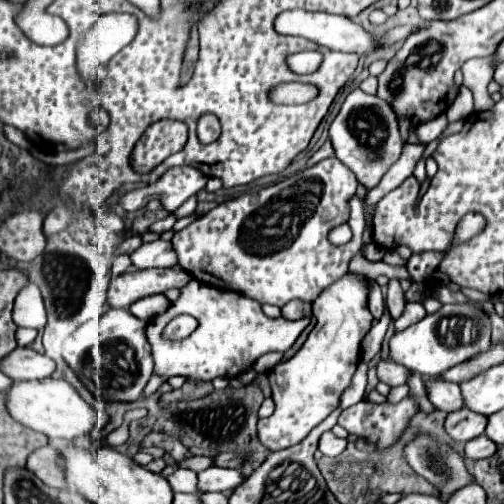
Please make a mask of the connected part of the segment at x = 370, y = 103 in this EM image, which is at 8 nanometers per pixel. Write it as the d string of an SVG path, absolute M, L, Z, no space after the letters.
M354 89L346 97L338 117L330 125L330 141L334 145L336 157L354 171L366 189L374 189L380 183L386 171L398 161L404 147L392 107L376 95L364 93L362 89Z

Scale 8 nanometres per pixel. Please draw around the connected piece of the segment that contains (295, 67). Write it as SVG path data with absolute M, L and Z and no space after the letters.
M304 51L304 53L288 55L286 63L288 63L288 67L294 73L306 75L306 73L316 71L316 67L320 67L320 59L322 59L322 53L318 53L318 51Z

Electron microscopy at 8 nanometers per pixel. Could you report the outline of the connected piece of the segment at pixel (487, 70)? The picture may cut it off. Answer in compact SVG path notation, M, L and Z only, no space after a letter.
M482 57L482 59L470 59L462 65L464 73L464 87L468 87L476 99L476 111L492 109L494 101L488 93L488 83L492 81L496 67L496 57Z

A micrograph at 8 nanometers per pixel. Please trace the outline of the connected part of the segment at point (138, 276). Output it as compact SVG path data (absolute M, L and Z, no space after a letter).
M142 269L124 273L112 279L108 301L114 309L128 309L134 301L164 293L168 289L182 289L192 277L180 269Z

